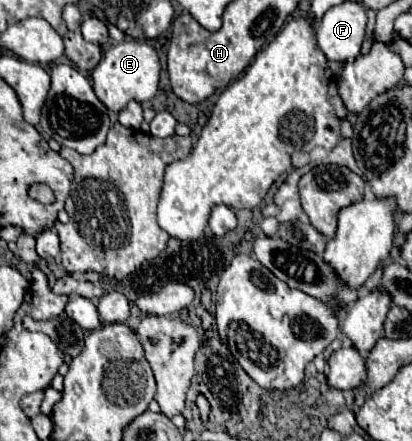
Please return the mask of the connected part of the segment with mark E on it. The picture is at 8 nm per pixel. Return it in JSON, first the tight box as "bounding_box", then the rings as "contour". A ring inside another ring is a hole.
{"bounding_box":[91,38,161,114],"contour":[[[127,38],[123,44],[115,44],[109,52],[105,52],[101,62],[93,70],[91,74],[93,90],[97,98],[107,106],[109,112],[119,114],[119,110],[123,110],[127,102],[131,100],[145,102],[155,96],[157,84],[159,84],[159,70],[161,66],[155,50],[147,42],[137,42],[133,38]]]}

